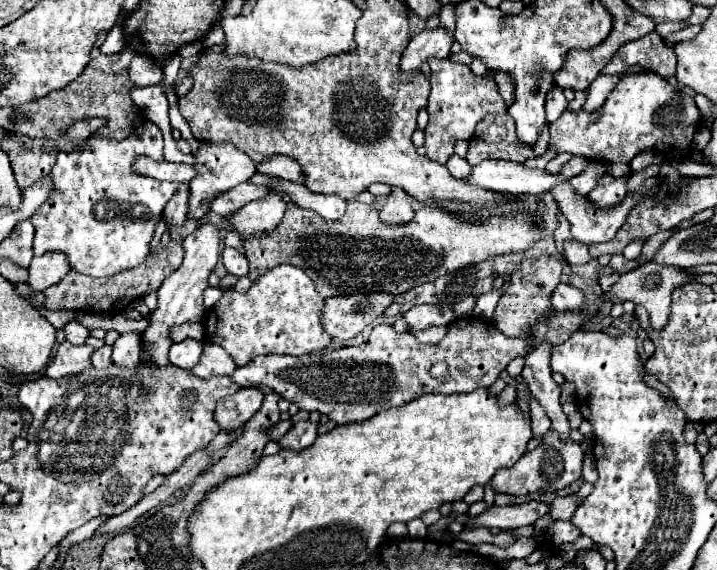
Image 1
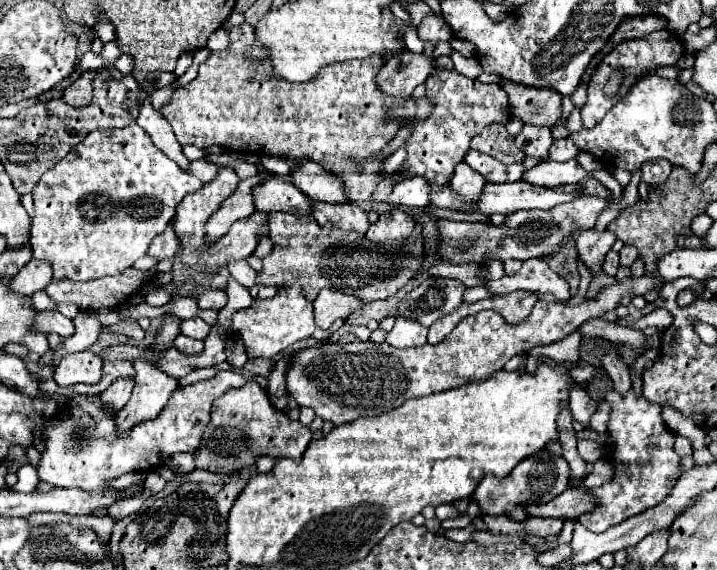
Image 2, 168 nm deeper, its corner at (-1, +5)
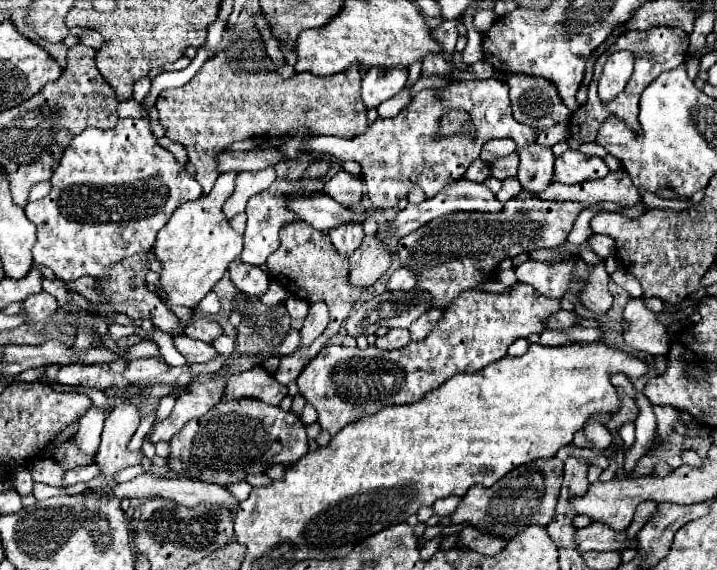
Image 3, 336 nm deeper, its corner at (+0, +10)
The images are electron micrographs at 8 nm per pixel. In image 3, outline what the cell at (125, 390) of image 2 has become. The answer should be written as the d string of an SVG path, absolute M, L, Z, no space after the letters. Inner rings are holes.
M98 408L88 410L82 418L80 418L80 428L74 436L76 446L80 448L82 454L86 456L94 456L100 444L100 434L102 434L102 424L106 420L108 412L102 412Z

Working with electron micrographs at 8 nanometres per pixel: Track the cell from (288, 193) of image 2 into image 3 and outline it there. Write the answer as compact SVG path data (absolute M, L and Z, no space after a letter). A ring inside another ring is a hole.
M292 194L288 204L290 204L290 210L298 214L304 222L324 232L336 226L348 224L348 222L366 222L368 218L368 214L358 216L348 206L332 200L330 196L322 196L322 194L312 194L312 196Z

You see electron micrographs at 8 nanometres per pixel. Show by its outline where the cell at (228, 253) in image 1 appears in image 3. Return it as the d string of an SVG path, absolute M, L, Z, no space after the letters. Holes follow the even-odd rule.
M236 258L230 266L230 278L236 284L236 288L240 292L246 292L250 296L262 296L268 290L270 284L270 276L260 270L258 266L248 266L244 264L240 258Z

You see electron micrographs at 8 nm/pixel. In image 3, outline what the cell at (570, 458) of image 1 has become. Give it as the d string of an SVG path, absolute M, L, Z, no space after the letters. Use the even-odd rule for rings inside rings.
M556 456L518 466L490 488L472 486L468 494L460 500L458 508L452 512L450 520L452 524L470 524L484 534L504 540L512 540L530 524L546 526L548 522L552 522L552 514L556 510L556 502L562 486L562 472L564 472L564 462L558 460Z

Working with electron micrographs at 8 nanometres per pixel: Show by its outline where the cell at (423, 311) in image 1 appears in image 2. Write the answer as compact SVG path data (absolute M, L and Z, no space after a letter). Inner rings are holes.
M397 317L395 327L387 335L387 343L397 347L397 349L407 349L407 347L419 347L425 345L425 337L429 333L429 327L417 323L415 319L405 319Z

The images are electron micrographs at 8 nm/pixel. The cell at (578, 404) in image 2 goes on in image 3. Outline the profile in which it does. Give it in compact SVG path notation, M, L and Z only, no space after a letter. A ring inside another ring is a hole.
M588 420L588 424L584 426L584 432L586 432L586 436L592 438L594 448L606 450L608 446L612 446L612 434L602 424L598 424L594 420Z

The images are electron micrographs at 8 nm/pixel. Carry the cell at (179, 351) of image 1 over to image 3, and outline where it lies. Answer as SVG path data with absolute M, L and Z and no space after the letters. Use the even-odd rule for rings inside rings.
M180 334L180 336L174 336L174 344L178 348L180 354L184 354L186 362L188 364L194 364L194 362L210 362L218 356L218 352L214 350L212 344L206 344L206 342L200 342L200 340L194 340L194 338L188 338L186 334Z

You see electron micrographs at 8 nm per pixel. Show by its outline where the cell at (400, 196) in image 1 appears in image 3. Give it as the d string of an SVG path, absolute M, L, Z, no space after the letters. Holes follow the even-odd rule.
M384 234L364 236L360 248L350 256L350 284L356 288L370 288L384 276L392 262L392 254L382 242Z

